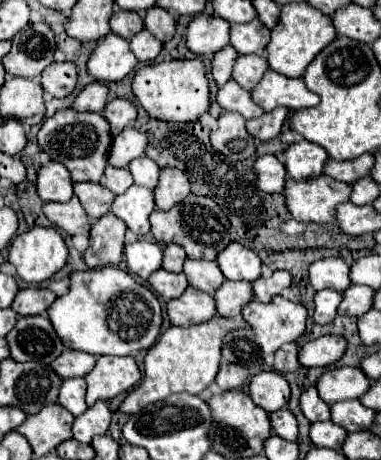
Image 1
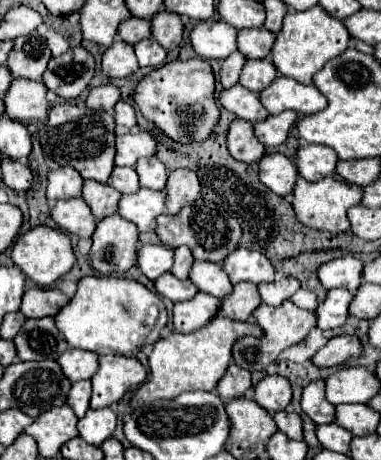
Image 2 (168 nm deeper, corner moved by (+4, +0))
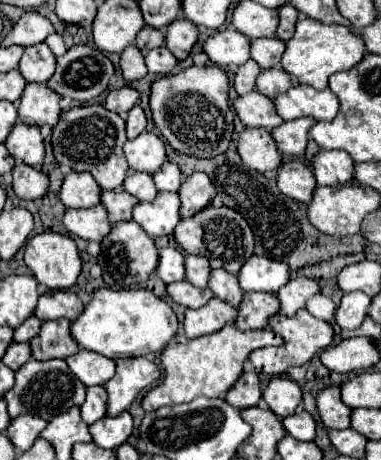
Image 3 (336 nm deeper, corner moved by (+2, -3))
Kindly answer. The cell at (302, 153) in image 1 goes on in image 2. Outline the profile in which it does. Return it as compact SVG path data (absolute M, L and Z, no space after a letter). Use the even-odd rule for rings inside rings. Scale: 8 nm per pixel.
M302 143L296 151L296 169L298 175L310 181L318 181L326 175L334 175L336 153L324 145L308 145Z

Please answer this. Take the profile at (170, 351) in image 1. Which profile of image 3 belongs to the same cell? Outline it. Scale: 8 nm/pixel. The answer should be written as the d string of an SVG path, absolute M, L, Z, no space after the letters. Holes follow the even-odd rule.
M224 326L222 330L194 338L188 344L170 344L162 352L162 364L166 370L164 378L160 380L156 388L152 388L144 396L142 408L146 412L152 412L162 406L176 406L176 404L194 400L198 396L224 398L226 392L234 386L234 382L240 378L244 370L242 364L250 356L250 352L264 346L282 346L282 344L284 344L284 338L272 332L270 328L240 332L236 326Z

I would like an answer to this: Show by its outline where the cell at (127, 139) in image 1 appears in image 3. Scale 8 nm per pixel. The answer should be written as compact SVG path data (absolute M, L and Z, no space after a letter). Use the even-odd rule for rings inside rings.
M144 132L136 140L128 140L124 144L124 154L132 170L146 174L154 174L166 160L164 142L152 132Z

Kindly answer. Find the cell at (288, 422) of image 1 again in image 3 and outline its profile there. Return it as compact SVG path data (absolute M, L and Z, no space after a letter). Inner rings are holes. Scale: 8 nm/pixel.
M298 410L296 414L284 418L282 424L284 424L286 432L290 436L294 436L296 440L304 442L304 440L314 440L316 438L316 420L306 410Z

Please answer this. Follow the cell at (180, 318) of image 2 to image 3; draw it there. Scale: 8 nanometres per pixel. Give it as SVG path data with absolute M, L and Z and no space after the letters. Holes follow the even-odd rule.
M212 298L206 306L198 310L186 310L184 316L184 332L188 338L198 338L202 334L214 334L216 330L234 324L238 316L238 308L230 306L224 300Z

